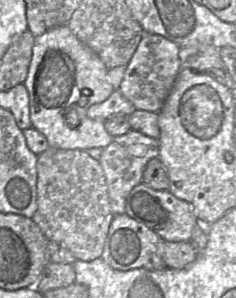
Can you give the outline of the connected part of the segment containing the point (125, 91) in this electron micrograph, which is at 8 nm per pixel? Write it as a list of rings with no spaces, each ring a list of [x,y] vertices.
[[[144,33],[118,89],[136,110],[159,112],[162,108],[181,69],[179,50],[177,44],[161,35]]]

